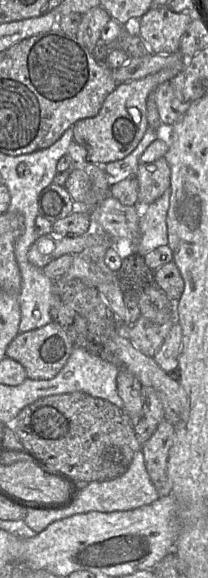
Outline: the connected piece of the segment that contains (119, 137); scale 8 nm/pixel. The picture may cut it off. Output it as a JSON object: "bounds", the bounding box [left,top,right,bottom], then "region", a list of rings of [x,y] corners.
{"bounds":[71,69,179,165],"region":[[[164,69],[142,79],[118,83],[106,97],[96,116],[79,120],[71,127],[74,141],[87,151],[93,162],[99,165],[125,158],[136,148],[148,128],[146,110],[148,96],[179,72]]]}

